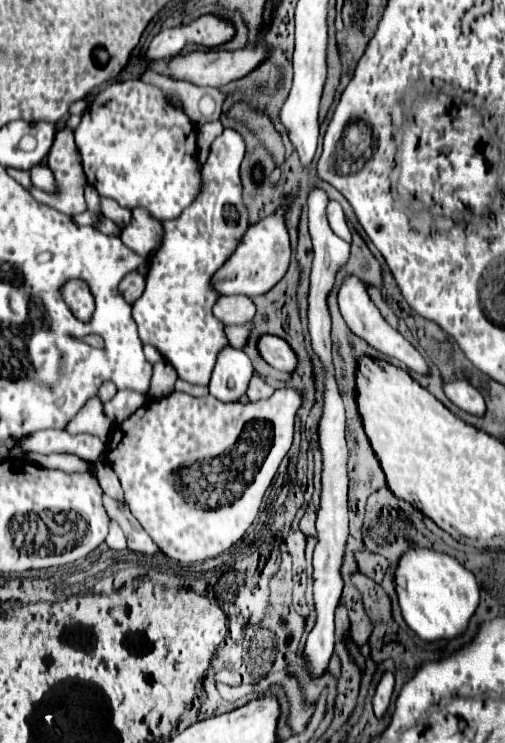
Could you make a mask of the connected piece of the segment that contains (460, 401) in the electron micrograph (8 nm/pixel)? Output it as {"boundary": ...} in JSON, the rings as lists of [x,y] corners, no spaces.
{"boundary":[[[451,381],[445,383],[447,399],[471,415],[485,415],[485,401],[481,393],[469,381]]]}

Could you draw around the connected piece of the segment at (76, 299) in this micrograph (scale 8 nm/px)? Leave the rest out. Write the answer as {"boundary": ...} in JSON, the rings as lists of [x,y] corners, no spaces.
{"boundary":[[[69,281],[63,287],[63,297],[67,307],[71,309],[71,313],[81,319],[81,321],[89,321],[89,317],[93,315],[95,303],[93,303],[93,295],[89,291],[89,287],[83,281]]]}

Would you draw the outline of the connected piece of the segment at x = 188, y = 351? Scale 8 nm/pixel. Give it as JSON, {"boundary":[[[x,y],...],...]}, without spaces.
{"boundary":[[[225,129],[211,143],[209,157],[203,165],[203,193],[177,219],[163,221],[165,235],[161,247],[151,257],[147,287],[143,295],[133,303],[133,319],[137,323],[141,341],[157,347],[161,355],[177,369],[181,379],[197,385],[207,385],[217,353],[229,343],[223,333],[223,323],[215,319],[211,313],[211,307],[215,305],[219,295],[211,289],[209,281],[213,273],[229,259],[229,255],[235,251],[237,243],[249,229],[247,209],[241,199],[241,179],[239,179],[239,165],[243,161],[243,153],[245,153],[245,141],[235,129]]]}

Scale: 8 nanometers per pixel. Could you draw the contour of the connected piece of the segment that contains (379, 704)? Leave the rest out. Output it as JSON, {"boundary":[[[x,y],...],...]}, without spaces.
{"boundary":[[[385,671],[383,677],[379,679],[377,683],[377,689],[375,689],[375,695],[373,695],[373,711],[379,719],[383,719],[387,707],[389,707],[389,699],[393,695],[393,673],[391,671]]]}

